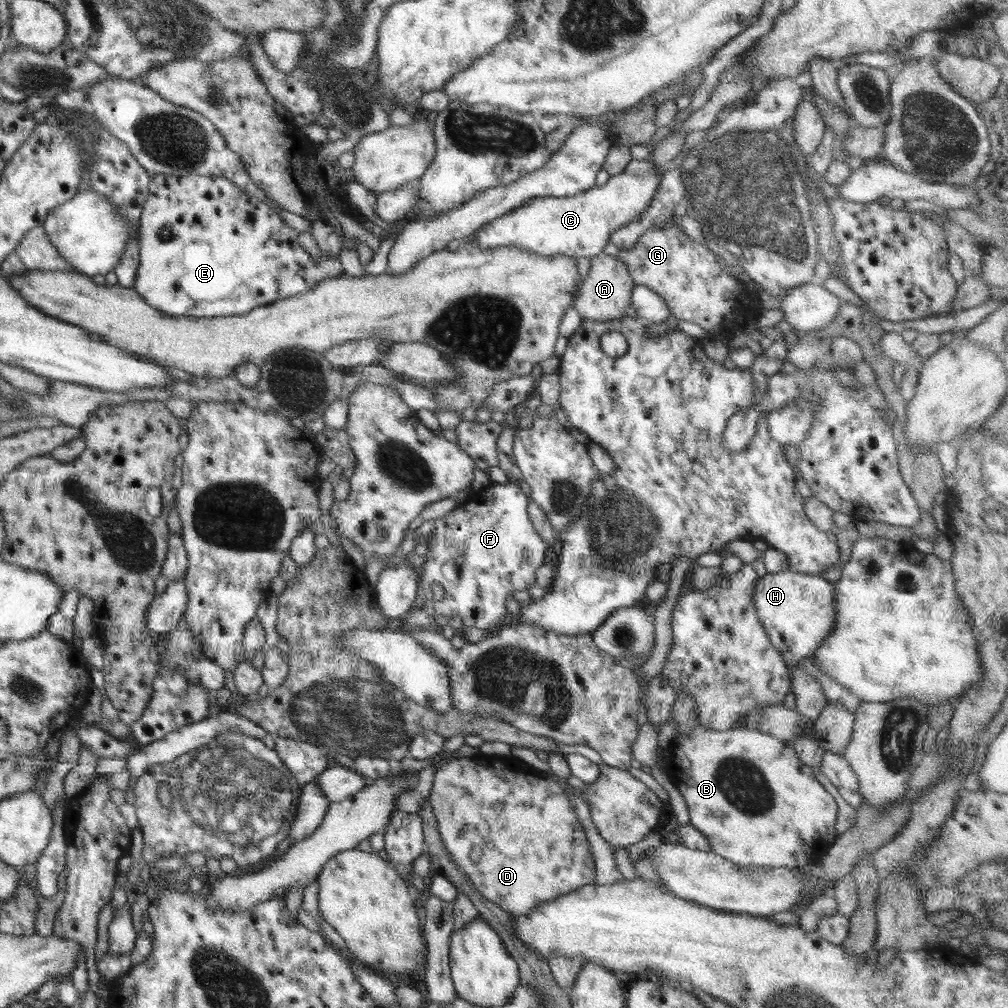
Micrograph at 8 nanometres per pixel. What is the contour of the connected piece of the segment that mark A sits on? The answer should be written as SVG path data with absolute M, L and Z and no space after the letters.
M599 252L591 257L588 276L581 280L573 307L583 319L610 321L626 317L625 311L631 304L632 289L636 286L628 274L627 265L616 256Z

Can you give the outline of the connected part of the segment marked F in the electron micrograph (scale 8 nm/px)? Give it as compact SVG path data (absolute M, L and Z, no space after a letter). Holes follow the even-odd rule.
M506 483L506 484L492 484L487 490L488 497L487 500L482 502L472 502L467 500L463 504L457 506L456 509L451 510L448 514L437 518L434 521L433 531L429 534L425 543L428 546L428 553L426 554L426 566L421 569L420 579L419 579L419 588L420 594L423 598L432 604L432 610L434 610L433 618L438 625L446 625L449 623L453 616L460 616L464 626L472 626L472 628L481 628L487 632L492 632L494 628L500 629L500 624L504 618L506 618L506 601L512 597L514 590L528 590L532 585L536 584L535 574L536 570L540 568L543 564L548 561L548 553L550 551L550 546L544 542L544 540L538 535L536 529L530 521L530 516L526 512L528 508L528 494L525 490L525 487L518 483ZM432 584L440 584L444 589L444 598L442 600L437 600L432 594Z

